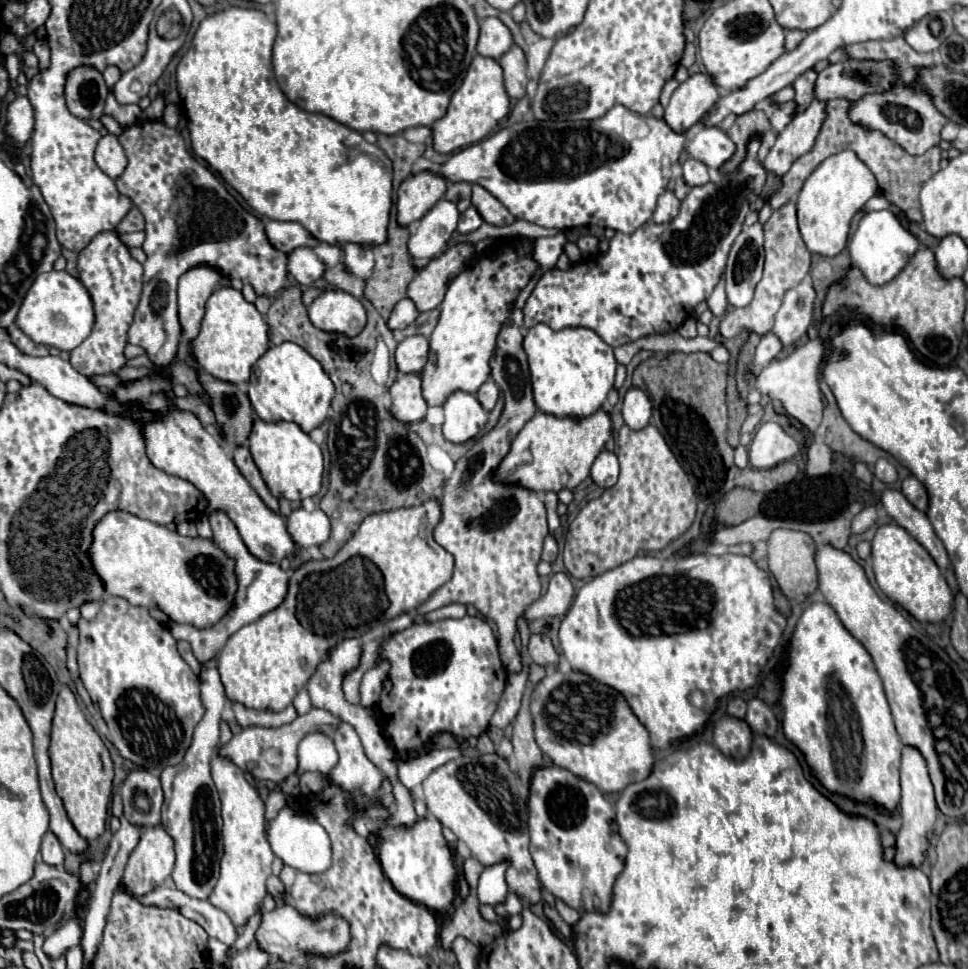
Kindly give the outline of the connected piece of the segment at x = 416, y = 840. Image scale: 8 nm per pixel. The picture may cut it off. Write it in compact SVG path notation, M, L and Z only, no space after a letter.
M427 816L419 818L411 828L379 828L375 836L379 840L377 858L395 890L443 916L443 924L447 924L455 912L453 900L457 896L457 866L453 862L453 850L443 838L441 828L443 826L435 816Z

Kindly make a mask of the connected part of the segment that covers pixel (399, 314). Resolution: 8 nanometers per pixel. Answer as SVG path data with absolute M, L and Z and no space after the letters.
M405 298L405 300L401 300L395 308L393 308L393 312L391 312L391 316L389 316L389 320L387 320L387 326L389 326L389 330L403 330L403 328L407 328L415 318L419 316L419 312L417 312L417 308L415 308L415 304L409 300L409 298Z

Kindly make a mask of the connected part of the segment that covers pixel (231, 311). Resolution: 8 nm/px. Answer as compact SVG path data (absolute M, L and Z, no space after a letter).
M219 288L205 304L205 316L199 334L191 340L191 348L197 366L207 374L223 382L241 384L249 380L253 364L269 348L269 326L257 312L255 304L247 302L239 290Z

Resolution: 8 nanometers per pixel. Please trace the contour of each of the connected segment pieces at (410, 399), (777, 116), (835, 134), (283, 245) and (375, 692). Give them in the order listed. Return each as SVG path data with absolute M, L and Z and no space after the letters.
M399 374L393 386L389 388L391 394L391 412L393 416L403 422L411 424L425 418L427 402L421 396L421 376L419 374Z
M787 102L787 104L781 104L773 116L769 118L771 120L771 130L775 134L779 134L791 120L793 120L793 110L795 110L795 102Z
M827 100L825 102L827 108L827 120L823 122L823 128L819 130L819 136L815 138L815 146L811 148L811 152L803 154L801 158L797 158L791 166L791 170L783 176L783 186L777 194L771 196L769 206L773 210L779 210L783 204L787 204L789 200L795 200L803 182L807 180L807 176L829 156L841 152L841 150L853 150L859 160L863 160L863 164L867 164L867 168L875 174L877 184L881 194L895 206L899 206L909 220L921 224L923 222L923 214L921 214L921 206L919 206L919 190L923 186L923 182L927 182L935 172L939 172L939 160L941 160L941 148L935 146L931 150L927 150L923 156L911 156L907 154L903 148L899 148L899 144L895 144L893 140L889 140L887 136L883 136L881 132L875 130L865 130L857 124L853 124L847 116L847 108L849 102L847 100Z
M269 220L265 224L265 232L269 236L269 242L281 250L281 252L291 252L295 248L301 246L317 246L319 240L315 240L301 224L297 222L277 222L277 220Z
M385 660L383 664L377 664L363 676L363 682L361 682L361 704L363 706L373 706L379 700L387 672L389 672L389 662Z

